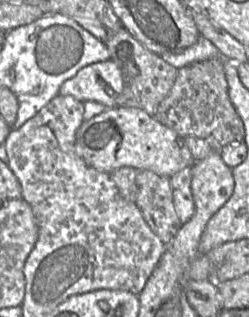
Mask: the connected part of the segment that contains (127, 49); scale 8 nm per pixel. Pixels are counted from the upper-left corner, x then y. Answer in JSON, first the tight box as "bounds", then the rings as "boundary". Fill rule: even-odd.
{"bounds":[105,27,178,115],"boundary":[[[124,27],[111,36],[105,45],[110,53],[110,60],[121,70],[124,82],[122,93],[116,96],[116,107],[139,108],[155,115],[159,103],[172,88],[178,69],[148,50]]]}

